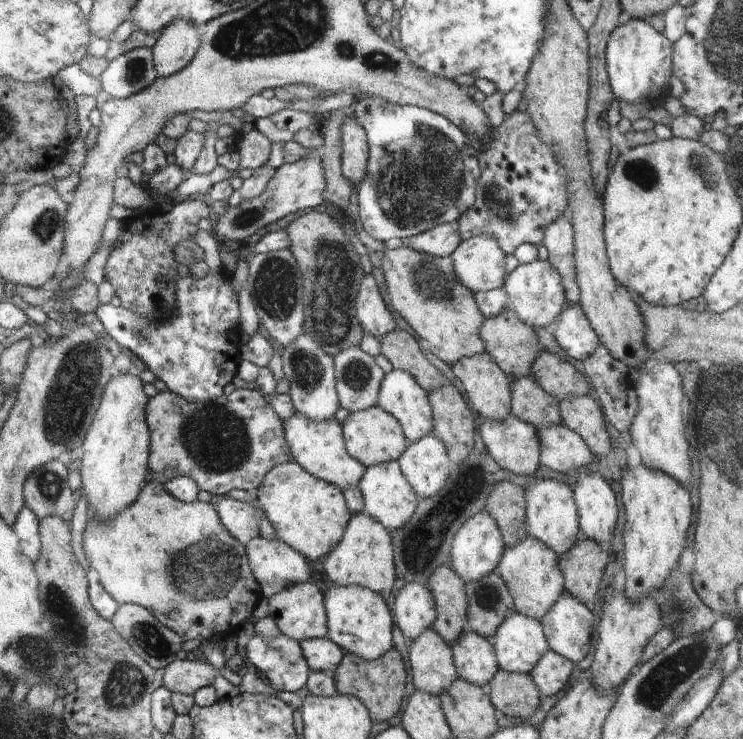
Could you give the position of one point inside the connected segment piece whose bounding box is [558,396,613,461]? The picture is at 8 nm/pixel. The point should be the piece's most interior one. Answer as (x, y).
(583, 415)

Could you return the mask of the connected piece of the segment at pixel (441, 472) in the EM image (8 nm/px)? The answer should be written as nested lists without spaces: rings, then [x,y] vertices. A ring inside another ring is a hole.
[[[432,433],[407,445],[398,464],[419,498],[436,494],[450,474],[450,460],[445,444]]]

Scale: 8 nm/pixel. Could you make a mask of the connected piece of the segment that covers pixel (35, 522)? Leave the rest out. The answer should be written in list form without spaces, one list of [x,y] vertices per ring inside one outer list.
[[[23,507],[12,528],[21,543],[22,554],[35,563],[41,555],[40,519],[31,508]]]

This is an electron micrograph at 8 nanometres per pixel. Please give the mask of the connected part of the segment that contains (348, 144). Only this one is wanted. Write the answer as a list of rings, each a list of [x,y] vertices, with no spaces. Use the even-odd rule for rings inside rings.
[[[351,116],[342,124],[342,174],[356,190],[366,176],[369,148],[366,131]]]

